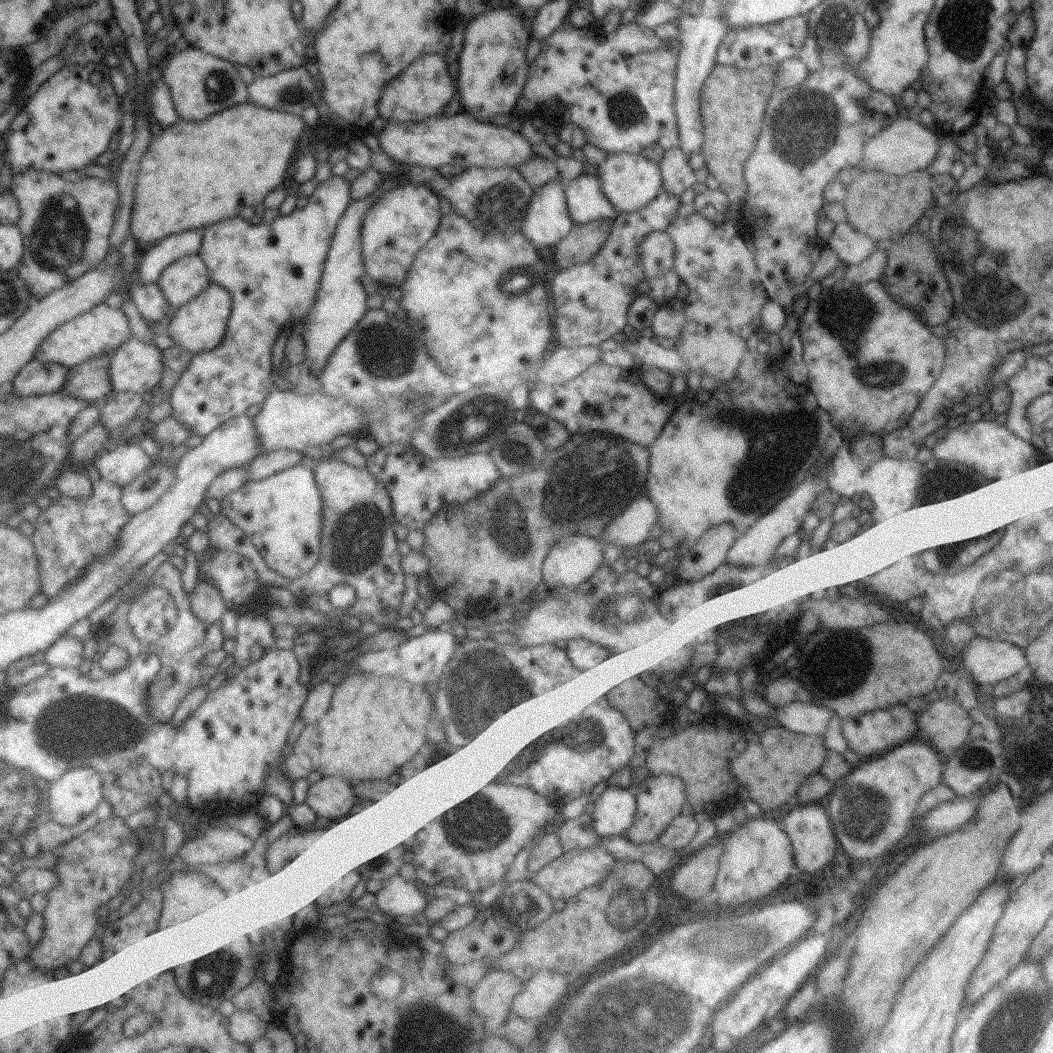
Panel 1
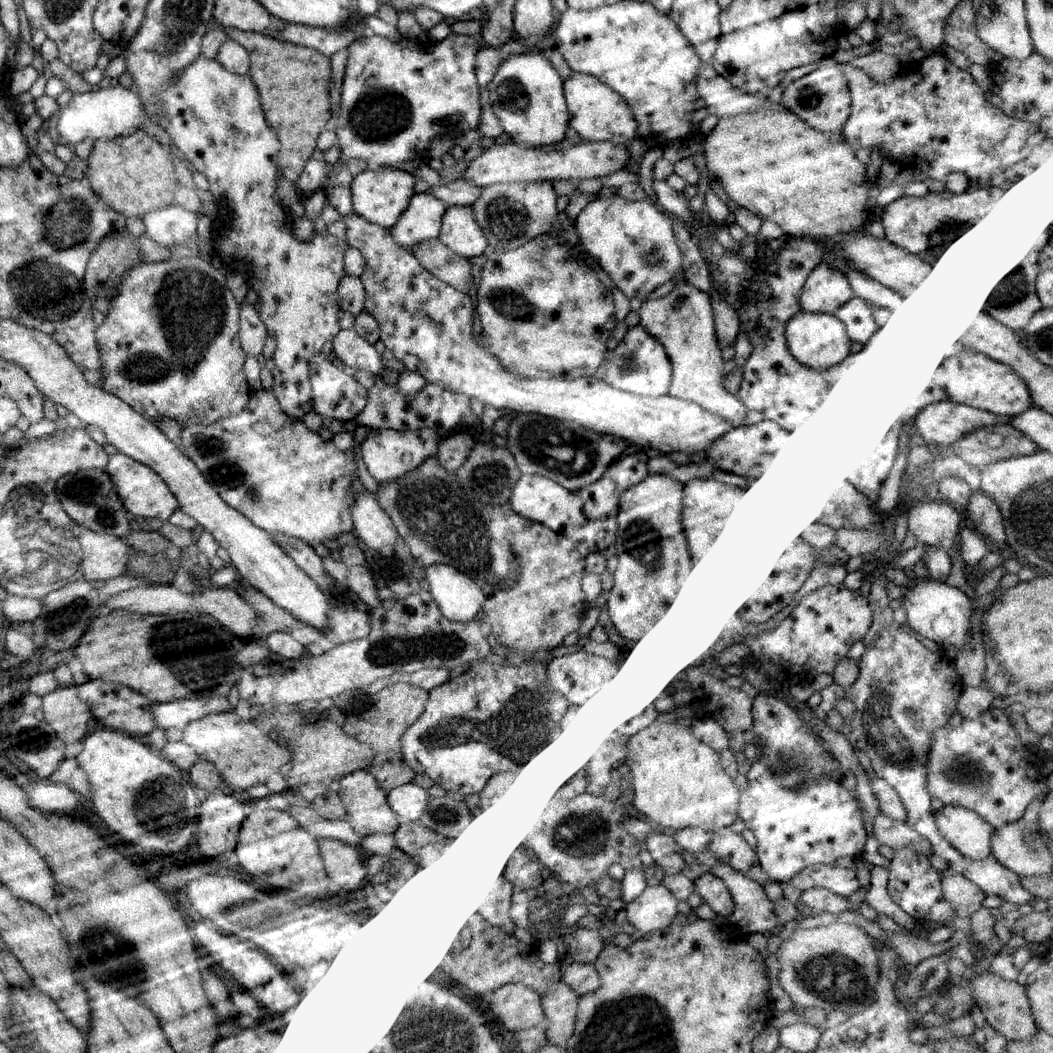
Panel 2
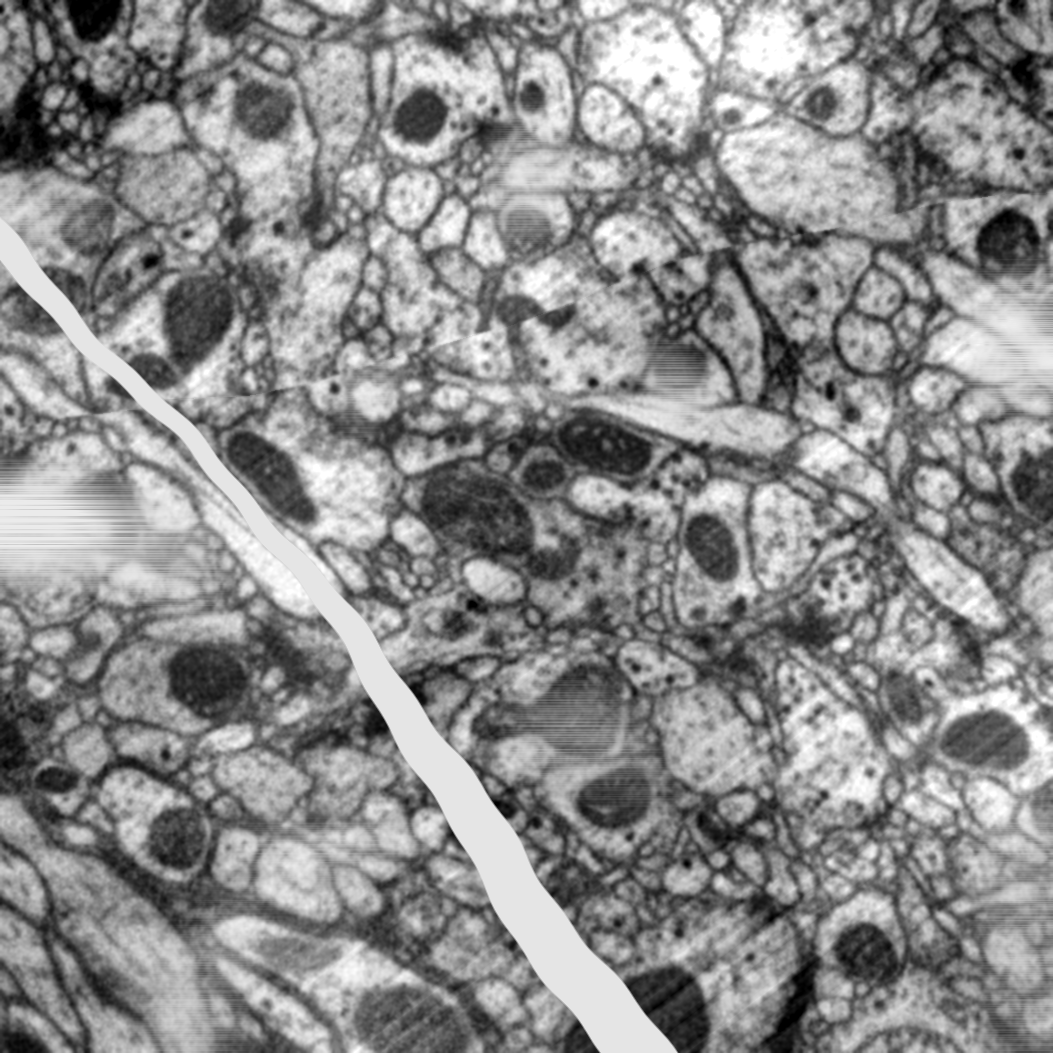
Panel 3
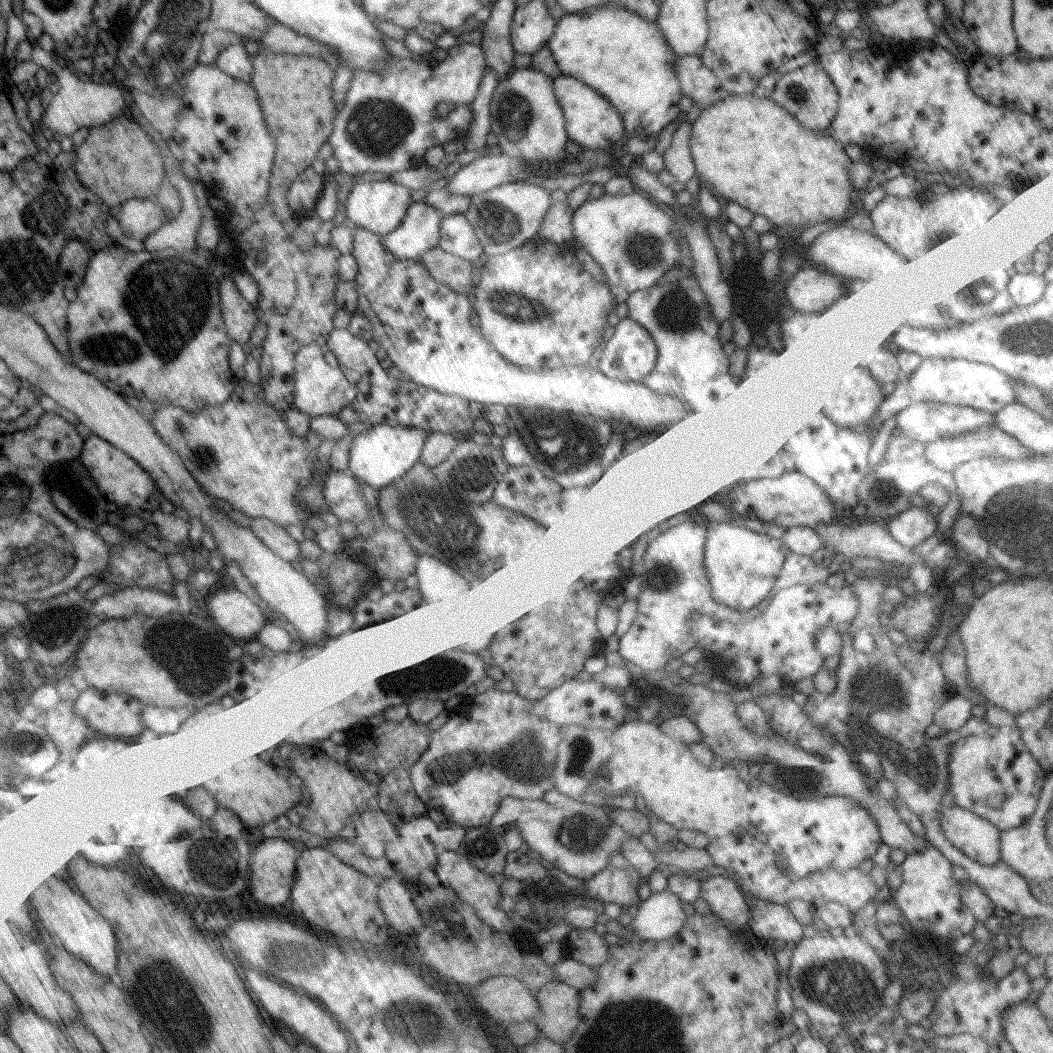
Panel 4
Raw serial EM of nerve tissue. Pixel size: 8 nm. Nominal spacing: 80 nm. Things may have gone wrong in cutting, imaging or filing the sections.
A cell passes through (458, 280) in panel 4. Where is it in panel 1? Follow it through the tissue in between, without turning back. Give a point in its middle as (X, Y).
(579, 245)

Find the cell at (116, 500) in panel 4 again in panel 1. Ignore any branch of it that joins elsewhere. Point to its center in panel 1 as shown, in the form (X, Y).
(883, 494)

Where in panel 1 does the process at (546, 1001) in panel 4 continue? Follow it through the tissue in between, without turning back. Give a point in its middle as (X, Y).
(490, 997)

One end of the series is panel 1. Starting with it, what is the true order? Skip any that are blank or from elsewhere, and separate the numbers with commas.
1, 3, 2, 4

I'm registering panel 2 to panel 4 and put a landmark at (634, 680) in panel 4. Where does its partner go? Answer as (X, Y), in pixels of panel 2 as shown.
(623, 653)

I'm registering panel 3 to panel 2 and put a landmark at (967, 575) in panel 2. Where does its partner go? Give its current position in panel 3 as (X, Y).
(976, 545)

